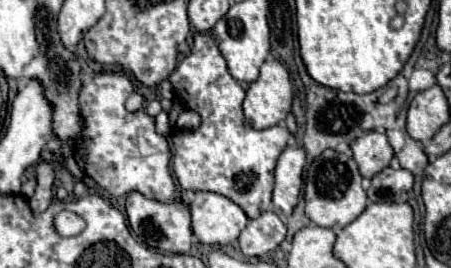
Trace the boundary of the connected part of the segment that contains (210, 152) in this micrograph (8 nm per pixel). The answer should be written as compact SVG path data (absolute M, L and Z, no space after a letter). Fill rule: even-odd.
M208 33L194 35L192 51L174 69L174 73L170 75L170 83L174 85L176 97L180 101L184 101L184 105L188 109L200 113L200 117L202 117L202 125L196 131L174 131L172 133L172 149L174 149L172 169L174 169L174 175L178 177L178 183L182 185L182 189L214 191L214 193L226 195L228 199L232 199L234 203L238 203L244 209L244 213L248 215L248 221L256 219L264 211L272 209L274 167L276 167L278 155L288 147L290 133L282 125L270 127L264 131L258 131L258 129L252 129L250 125L246 125L244 111L242 111L242 101L244 101L246 93L240 87L240 83L228 73L226 61L224 61L218 45L212 41L212 37Z

